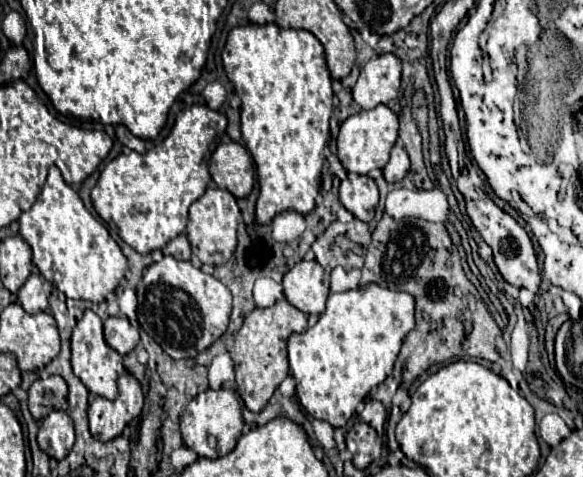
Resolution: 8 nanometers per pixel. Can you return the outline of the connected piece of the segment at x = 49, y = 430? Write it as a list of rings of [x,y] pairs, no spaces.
[[[51,411],[39,427],[37,443],[41,451],[45,451],[53,459],[63,459],[75,441],[73,433],[73,421],[65,411]]]

